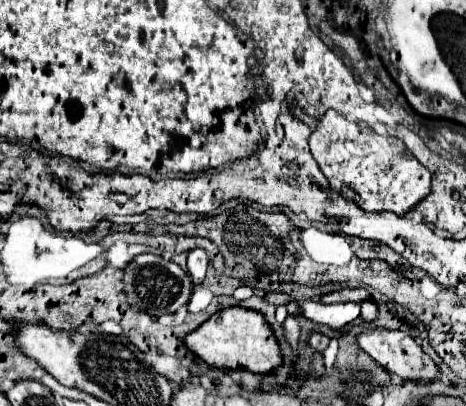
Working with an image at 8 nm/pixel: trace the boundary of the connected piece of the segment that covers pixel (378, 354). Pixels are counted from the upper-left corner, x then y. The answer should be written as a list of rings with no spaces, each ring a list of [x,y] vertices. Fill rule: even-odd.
[[[367,330],[357,338],[359,346],[389,372],[405,380],[435,380],[437,364],[417,346],[417,342],[397,330]]]

